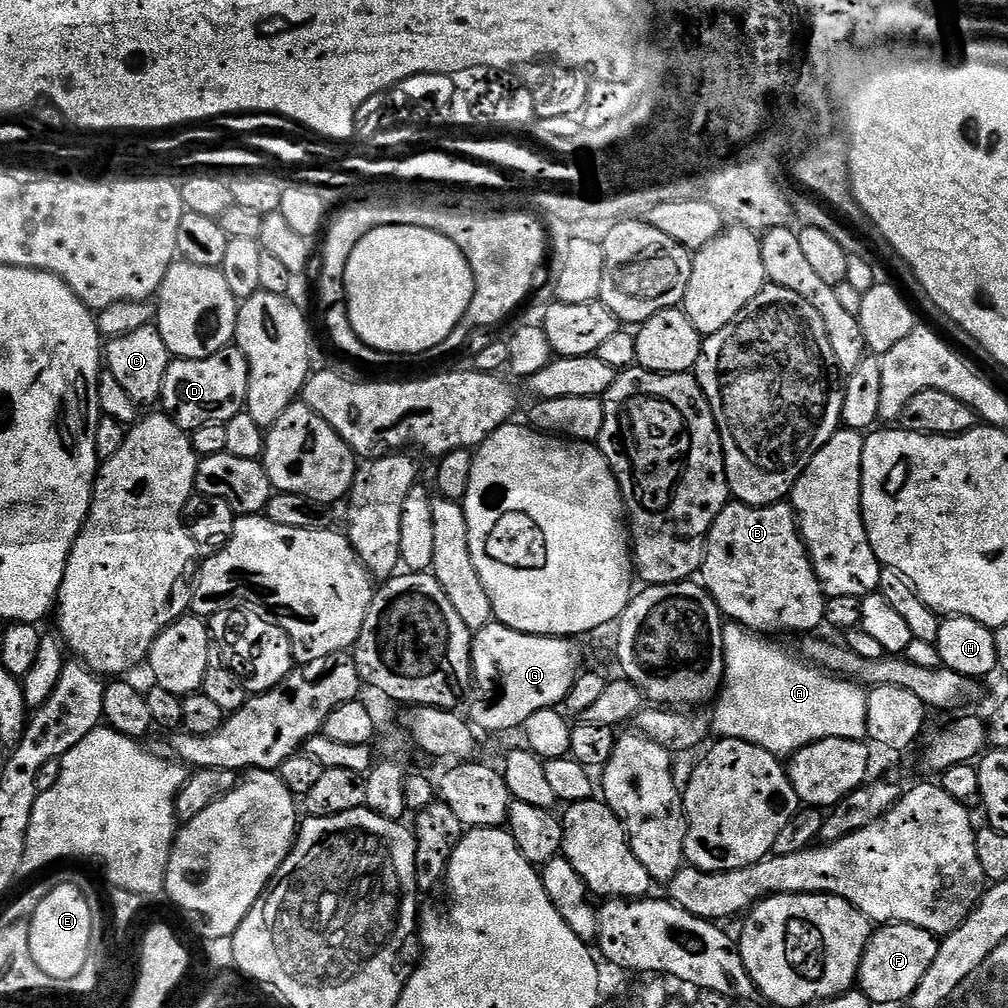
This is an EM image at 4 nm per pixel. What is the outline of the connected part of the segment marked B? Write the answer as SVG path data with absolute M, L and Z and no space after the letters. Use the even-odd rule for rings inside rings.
M729 502L722 510L722 514L718 514L718 518L714 522L714 526L708 535L708 549L704 552L704 565L700 568L699 575L704 576L702 586L714 598L714 602L720 607L721 613L729 621L735 622L742 628L748 629L753 634L772 634L768 632L808 632L804 634L812 634L816 627L824 624L824 602L825 594L822 586L818 582L818 574L812 565L812 559L808 556L808 548L804 545L804 540L800 537L800 526L796 522L796 512L792 508L791 503L781 502L771 504L765 508L752 508L748 504L739 502Z

